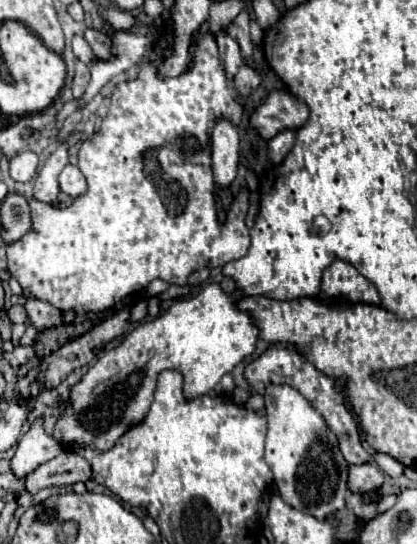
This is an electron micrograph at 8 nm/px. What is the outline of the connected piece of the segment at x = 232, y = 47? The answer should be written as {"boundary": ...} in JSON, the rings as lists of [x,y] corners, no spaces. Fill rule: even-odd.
{"boundary":[[[221,29],[221,33],[215,35],[215,39],[217,39],[217,45],[219,45],[219,53],[221,53],[227,77],[233,79],[237,69],[244,64],[243,59],[241,59],[239,45],[237,45],[237,41],[233,37],[229,37],[229,33],[225,29]]]}

